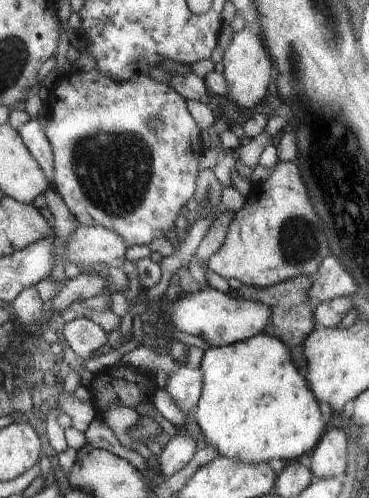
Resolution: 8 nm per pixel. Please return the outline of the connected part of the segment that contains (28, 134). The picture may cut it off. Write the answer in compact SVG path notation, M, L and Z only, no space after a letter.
M32 119L26 126L20 128L19 133L23 136L27 147L31 149L32 156L35 156L47 173L48 180L52 182L55 176L55 156L51 140L45 133L45 127L42 128L38 120Z

